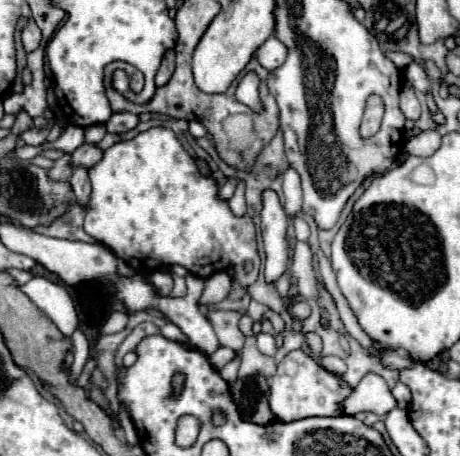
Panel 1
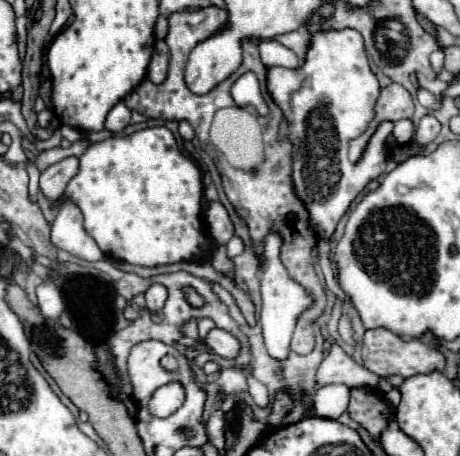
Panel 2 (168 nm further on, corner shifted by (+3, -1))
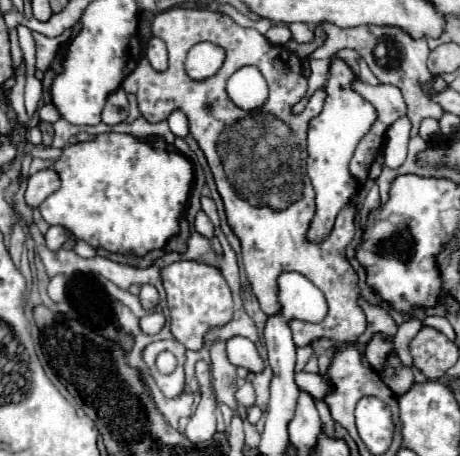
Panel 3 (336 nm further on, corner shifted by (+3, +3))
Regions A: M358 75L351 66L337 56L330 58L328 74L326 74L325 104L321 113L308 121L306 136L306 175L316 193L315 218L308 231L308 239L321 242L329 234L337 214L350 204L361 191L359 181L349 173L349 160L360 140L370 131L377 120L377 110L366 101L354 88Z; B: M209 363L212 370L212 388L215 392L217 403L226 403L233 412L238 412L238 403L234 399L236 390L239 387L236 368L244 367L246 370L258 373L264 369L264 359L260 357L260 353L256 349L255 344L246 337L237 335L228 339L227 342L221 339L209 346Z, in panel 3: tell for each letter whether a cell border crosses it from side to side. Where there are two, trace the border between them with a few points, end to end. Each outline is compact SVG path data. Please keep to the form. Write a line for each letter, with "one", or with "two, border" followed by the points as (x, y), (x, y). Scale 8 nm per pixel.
A: one
B: two, border (226, 342), (226, 357), (236, 367)

